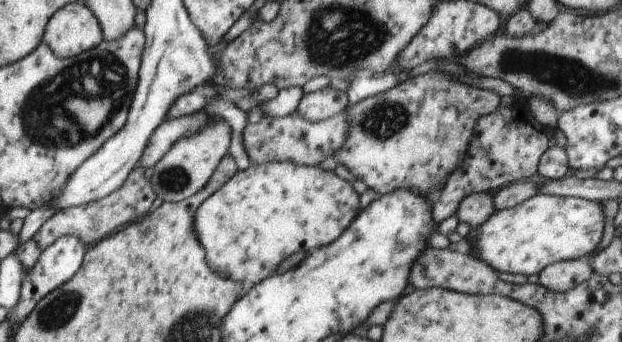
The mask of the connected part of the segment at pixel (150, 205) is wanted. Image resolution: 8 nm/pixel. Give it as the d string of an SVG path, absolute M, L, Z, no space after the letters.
M139 165L130 172L130 176L128 176L123 186L120 186L116 192L112 192L112 194L101 200L55 212L49 220L44 222L40 230L34 234L34 242L40 246L41 250L46 250L58 238L74 236L82 244L92 246L124 227L142 220L158 203L156 192L152 190L151 180L145 178L145 171L144 166Z

